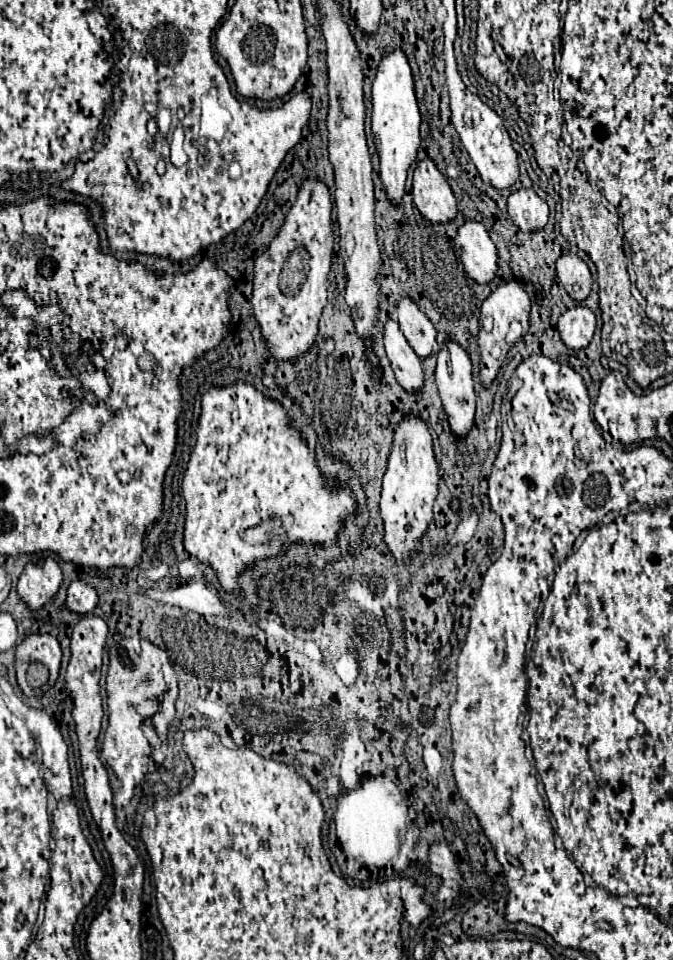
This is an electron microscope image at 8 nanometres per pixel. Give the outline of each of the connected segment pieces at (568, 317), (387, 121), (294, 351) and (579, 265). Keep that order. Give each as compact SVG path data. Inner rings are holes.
M577 303L575 307L567 309L559 317L557 329L559 329L559 335L567 347L581 349L581 347L589 345L593 331L595 331L595 325L597 325L595 313L587 305Z
M395 47L391 53L383 55L375 81L373 81L373 143L377 147L377 153L381 157L381 179L387 189L387 195L393 203L399 203L403 197L403 187L407 179L407 171L411 163L417 161L417 149L419 149L419 125L421 125L421 113L415 97L415 81L413 73L407 61L407 55L401 47Z
M307 177L297 193L297 199L285 221L271 241L269 249L255 259L255 275L253 275L253 313L261 325L265 339L269 341L269 349L277 359L295 359L305 353L315 335L317 323L321 317L321 309L327 303L327 273L331 269L333 259L333 229L331 229L331 193L327 185L317 177ZM303 245L311 255L311 271L307 275L305 285L293 297L287 297L279 289L279 273L285 257L291 249Z
M563 255L557 259L557 279L575 301L585 301L591 291L591 271L577 255Z

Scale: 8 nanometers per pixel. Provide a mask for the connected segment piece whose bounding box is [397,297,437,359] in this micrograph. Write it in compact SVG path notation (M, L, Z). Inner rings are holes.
M401 297L397 303L397 321L401 325L403 335L407 337L413 351L423 359L433 351L435 345L435 327L429 317L413 303L409 297Z

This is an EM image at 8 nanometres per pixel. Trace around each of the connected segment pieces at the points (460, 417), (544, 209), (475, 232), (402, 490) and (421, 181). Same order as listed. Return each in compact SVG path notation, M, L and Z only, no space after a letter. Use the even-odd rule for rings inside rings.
M447 339L441 347L441 351L437 353L435 381L437 381L437 389L441 393L443 409L449 417L451 431L459 437L467 435L467 431L473 425L473 415L475 415L475 391L473 391L473 377L471 377L471 359L469 359L467 351L455 339Z
M531 189L513 191L507 199L507 211L521 231L539 231L549 219L547 201Z
M465 221L455 237L457 255L471 279L489 283L497 271L497 249L479 221Z
M405 413L399 427L395 429L389 465L383 475L383 491L379 513L385 523L385 543L397 559L407 559L419 545L433 519L433 501L437 497L437 475L439 467L433 453L433 439L429 427L419 415Z
M429 157L417 163L411 195L419 213L431 223L447 223L457 215L457 203L451 187Z

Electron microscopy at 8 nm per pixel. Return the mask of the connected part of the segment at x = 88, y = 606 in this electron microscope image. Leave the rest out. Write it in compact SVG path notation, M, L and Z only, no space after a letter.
M75 579L71 585L69 585L69 593L67 593L67 607L79 615L85 615L85 613L91 613L95 607L97 607L97 591L81 581L81 579Z

